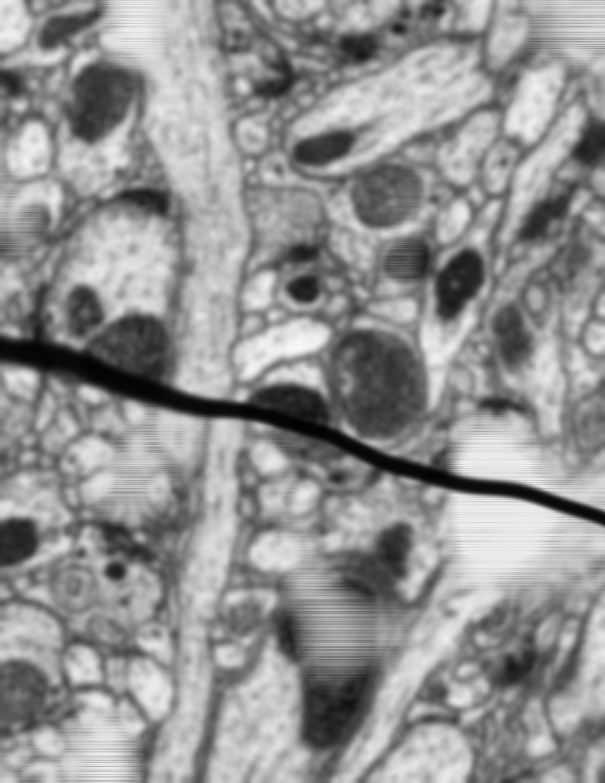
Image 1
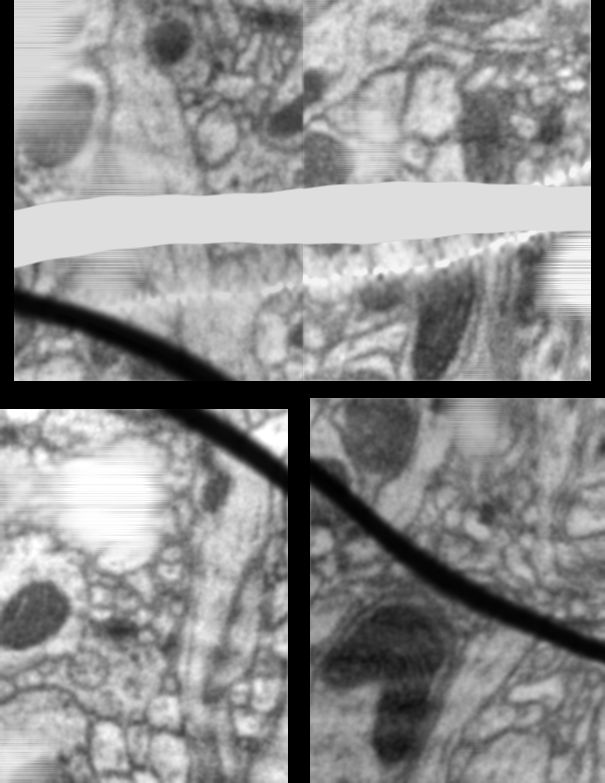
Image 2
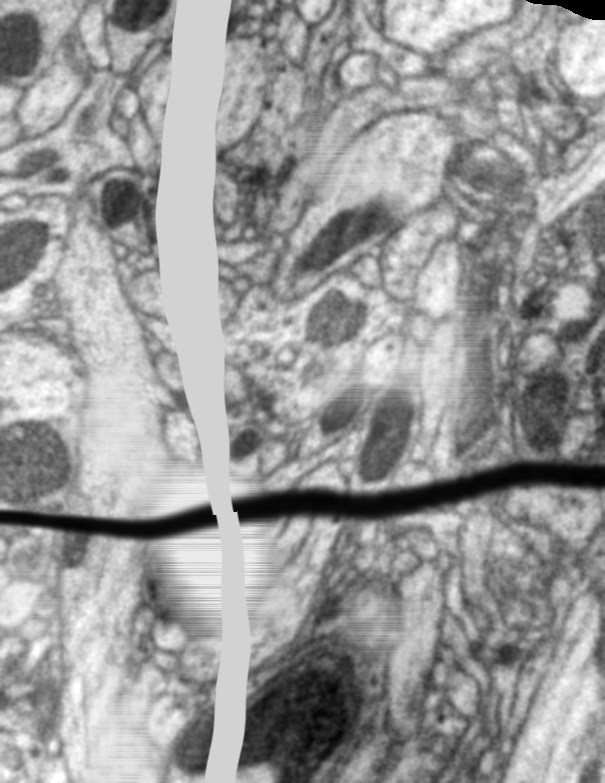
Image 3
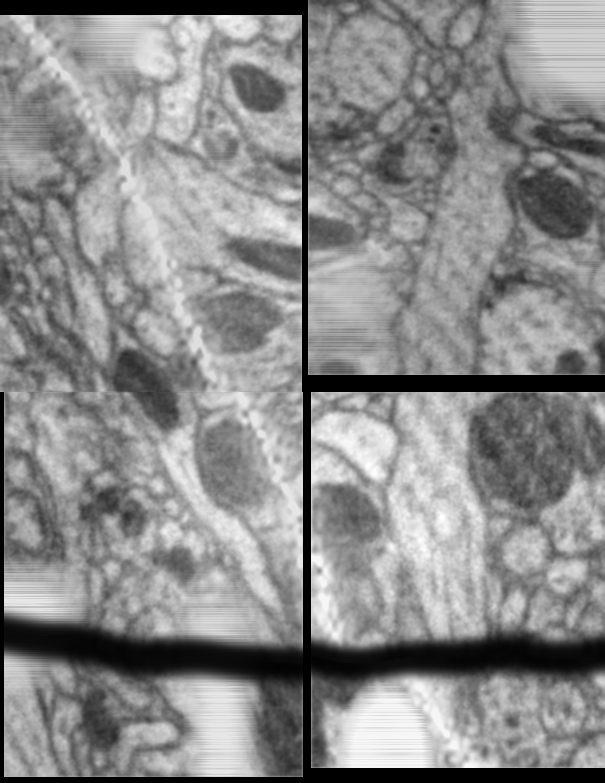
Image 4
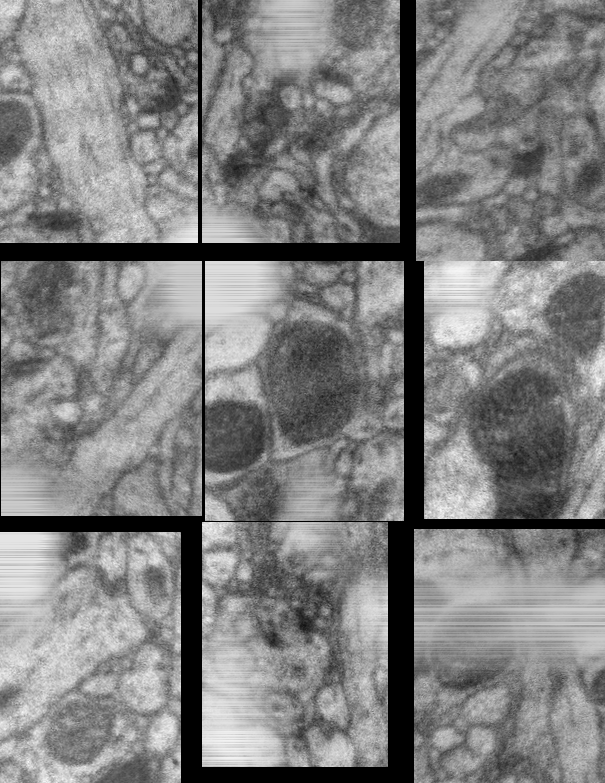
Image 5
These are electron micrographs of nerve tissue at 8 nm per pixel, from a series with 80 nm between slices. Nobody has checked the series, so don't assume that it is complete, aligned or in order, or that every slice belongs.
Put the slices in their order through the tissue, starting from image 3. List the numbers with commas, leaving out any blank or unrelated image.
3, 2, 4, 1, 5

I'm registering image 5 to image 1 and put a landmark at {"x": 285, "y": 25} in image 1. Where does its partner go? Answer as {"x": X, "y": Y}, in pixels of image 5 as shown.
{"x": 160, "y": 42}

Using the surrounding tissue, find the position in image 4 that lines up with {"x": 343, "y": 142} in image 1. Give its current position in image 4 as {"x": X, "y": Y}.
{"x": 293, "y": 265}

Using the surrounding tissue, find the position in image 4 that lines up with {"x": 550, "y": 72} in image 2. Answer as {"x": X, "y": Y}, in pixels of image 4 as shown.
{"x": 7, "y": 225}

